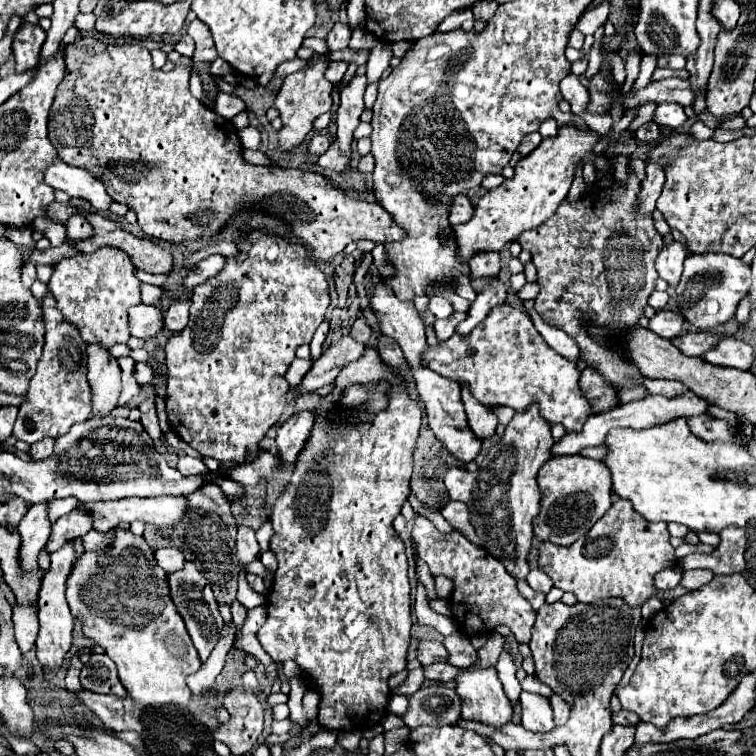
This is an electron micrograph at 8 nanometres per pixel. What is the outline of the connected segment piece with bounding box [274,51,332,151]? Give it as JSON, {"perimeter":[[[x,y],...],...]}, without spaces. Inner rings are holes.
{"perimeter":[[[330,51],[314,53],[308,59],[308,65],[304,69],[300,69],[300,71],[296,71],[284,79],[284,83],[276,95],[276,101],[274,101],[274,107],[280,111],[280,119],[284,123],[284,127],[280,131],[280,149],[282,151],[290,151],[296,145],[300,145],[306,139],[306,135],[312,131],[312,121],[318,115],[330,111],[332,83],[324,79],[328,63],[330,63]]]}

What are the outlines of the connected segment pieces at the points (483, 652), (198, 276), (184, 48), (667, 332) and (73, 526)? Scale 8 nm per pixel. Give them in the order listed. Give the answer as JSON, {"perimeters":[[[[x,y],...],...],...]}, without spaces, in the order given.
{"perimeters":[[[[488,635],[486,645],[478,651],[478,667],[494,667],[502,653],[502,645],[504,645],[502,635]]],[[[210,255],[204,261],[198,261],[194,265],[194,269],[188,273],[184,285],[186,287],[196,287],[196,285],[204,283],[206,279],[218,275],[218,271],[222,271],[224,265],[226,265],[226,257],[222,257],[222,255]]],[[[182,35],[180,37],[180,41],[176,43],[176,51],[180,53],[180,55],[184,55],[184,57],[192,57],[192,53],[194,53],[194,41],[190,39],[190,35]]],[[[658,311],[650,319],[650,331],[660,335],[662,339],[674,339],[682,331],[682,315],[678,311]]],[[[82,507],[70,511],[70,515],[60,517],[54,525],[52,525],[52,535],[46,543],[48,551],[56,551],[60,549],[66,541],[76,539],[76,537],[84,537],[88,531],[94,529],[94,519],[90,519],[90,515],[86,515],[82,511]]]]}

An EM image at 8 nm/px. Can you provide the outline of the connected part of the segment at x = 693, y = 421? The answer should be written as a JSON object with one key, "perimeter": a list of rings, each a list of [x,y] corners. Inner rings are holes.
{"perimeter":[[[696,415],[688,419],[690,431],[704,441],[732,441],[734,433],[728,423],[722,419],[714,419],[710,415]]]}

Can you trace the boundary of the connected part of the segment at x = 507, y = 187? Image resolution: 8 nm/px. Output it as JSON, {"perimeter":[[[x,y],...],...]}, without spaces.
{"perimeter":[[[572,123],[560,127],[556,137],[544,137],[532,153],[518,161],[516,175],[512,179],[504,179],[500,187],[488,191],[478,201],[474,217],[468,223],[454,225],[462,259],[468,261],[478,251],[500,251],[506,243],[516,241],[522,231],[536,229],[538,225],[542,225],[564,201],[572,185],[576,167],[582,165],[588,155],[592,155],[594,145],[600,139],[600,133],[592,129],[580,129]]]}

